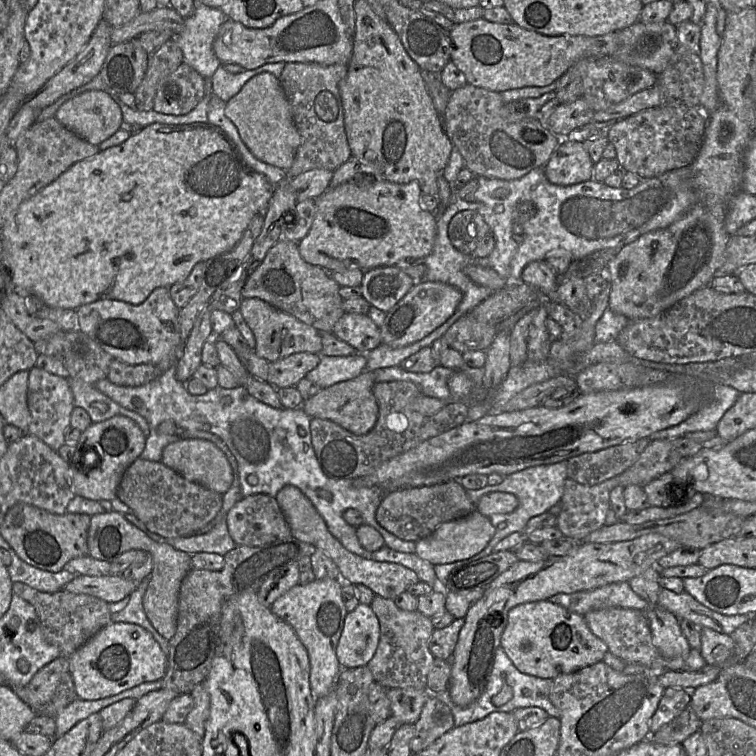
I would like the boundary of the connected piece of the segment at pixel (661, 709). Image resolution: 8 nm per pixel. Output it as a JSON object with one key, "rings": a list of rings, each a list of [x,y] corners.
{"rings":[[[666,687],[658,707],[650,720],[650,733],[656,733],[663,725],[669,723],[686,707],[692,700],[692,692],[681,687]]]}

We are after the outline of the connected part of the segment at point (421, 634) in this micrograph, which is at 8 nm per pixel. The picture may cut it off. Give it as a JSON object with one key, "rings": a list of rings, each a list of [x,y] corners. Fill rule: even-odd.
{"rings":[[[375,595],[369,604],[376,614],[380,625],[380,637],[374,656],[366,665],[376,684],[389,688],[427,687],[427,675],[433,664],[434,656],[428,648],[428,641],[434,627],[431,618],[420,612],[405,611],[396,606],[392,599]]]}

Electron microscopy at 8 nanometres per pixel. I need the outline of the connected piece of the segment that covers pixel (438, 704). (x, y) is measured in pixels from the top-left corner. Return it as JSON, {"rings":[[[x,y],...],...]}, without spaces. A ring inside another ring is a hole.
{"rings":[[[434,695],[430,696],[414,723],[415,733],[410,741],[411,752],[424,750],[454,726],[454,717],[449,706]]]}

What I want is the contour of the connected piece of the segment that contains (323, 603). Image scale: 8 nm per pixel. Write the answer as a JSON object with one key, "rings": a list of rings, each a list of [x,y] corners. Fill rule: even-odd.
{"rings":[[[315,579],[302,585],[297,584],[271,605],[271,611],[289,624],[307,650],[310,663],[310,687],[316,699],[335,689],[337,677],[343,670],[340,666],[336,647],[341,636],[347,610],[342,599],[341,579]]]}

